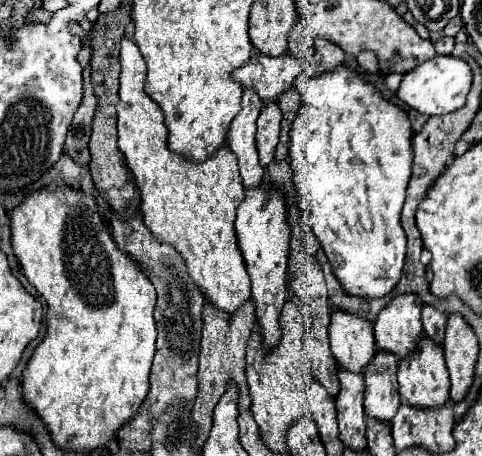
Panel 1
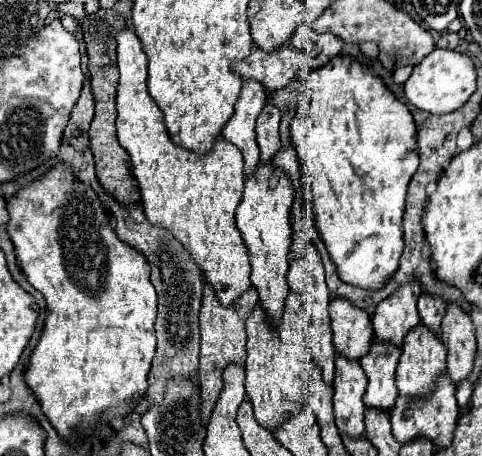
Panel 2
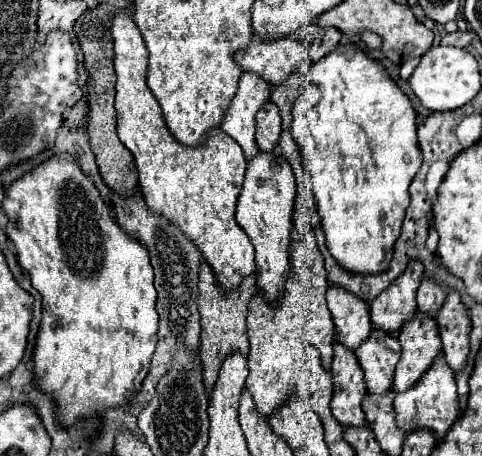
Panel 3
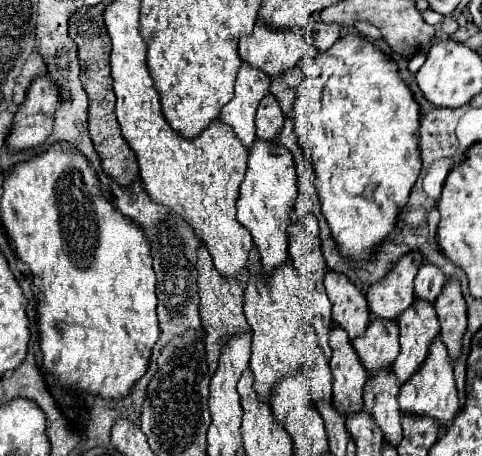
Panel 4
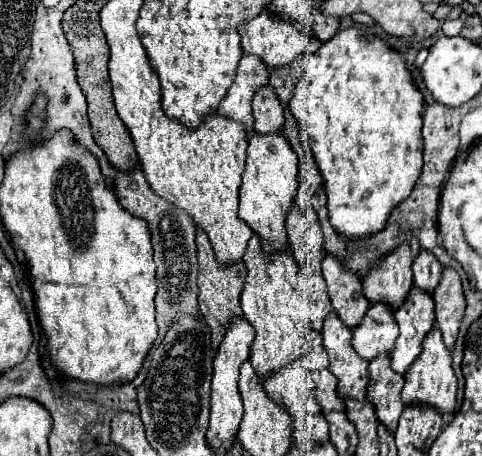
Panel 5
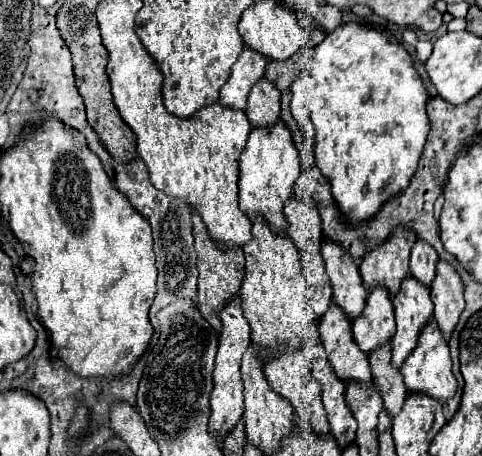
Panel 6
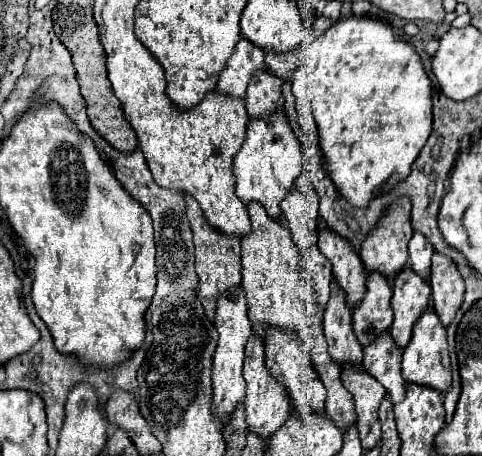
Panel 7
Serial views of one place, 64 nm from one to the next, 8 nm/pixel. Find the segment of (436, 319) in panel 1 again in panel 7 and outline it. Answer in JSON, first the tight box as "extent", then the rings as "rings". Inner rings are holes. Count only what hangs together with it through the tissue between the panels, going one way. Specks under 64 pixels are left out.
{"extent":[408,232,434,282],"rings":[[[414,232],[408,252],[410,252],[408,266],[428,282],[430,280],[430,264],[432,264],[432,256],[434,256],[432,244],[422,234]]]}

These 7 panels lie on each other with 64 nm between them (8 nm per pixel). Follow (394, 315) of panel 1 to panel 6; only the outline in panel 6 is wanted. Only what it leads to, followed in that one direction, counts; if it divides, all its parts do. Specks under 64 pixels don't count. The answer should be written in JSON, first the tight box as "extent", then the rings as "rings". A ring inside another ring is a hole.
{"extent":[360,230,416,296],"rings":[[[398,230],[364,256],[360,262],[360,274],[368,292],[372,292],[372,288],[386,288],[390,296],[396,296],[402,280],[410,276],[408,260],[412,242],[416,242],[412,230]]]}

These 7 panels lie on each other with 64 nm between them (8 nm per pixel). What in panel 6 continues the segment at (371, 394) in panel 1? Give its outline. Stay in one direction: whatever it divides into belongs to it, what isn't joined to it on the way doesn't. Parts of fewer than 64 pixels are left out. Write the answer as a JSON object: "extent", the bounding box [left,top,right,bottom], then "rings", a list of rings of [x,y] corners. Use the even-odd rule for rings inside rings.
{"extent":[352,288,396,354],"rings":[[[376,288],[366,298],[364,312],[352,322],[352,334],[358,348],[368,354],[380,344],[388,344],[396,332],[394,306],[384,288]]]}

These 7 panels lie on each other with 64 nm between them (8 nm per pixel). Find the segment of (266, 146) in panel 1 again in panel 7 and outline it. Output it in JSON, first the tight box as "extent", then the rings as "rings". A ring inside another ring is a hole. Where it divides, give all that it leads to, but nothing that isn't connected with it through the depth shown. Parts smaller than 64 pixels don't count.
{"extent":[246,70,282,118],"rings":[[[260,70],[252,76],[246,92],[246,112],[250,118],[264,118],[278,110],[282,80],[272,76],[266,70]]]}

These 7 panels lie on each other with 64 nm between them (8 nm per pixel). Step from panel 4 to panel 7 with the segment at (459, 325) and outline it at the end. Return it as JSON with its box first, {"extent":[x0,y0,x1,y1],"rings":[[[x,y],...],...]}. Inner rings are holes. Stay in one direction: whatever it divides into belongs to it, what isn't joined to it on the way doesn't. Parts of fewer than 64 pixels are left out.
{"extent":[432,254,464,326],"rings":[[[434,254],[432,258],[432,306],[434,312],[440,316],[440,322],[448,326],[464,300],[464,280],[452,260],[442,254]]]}

